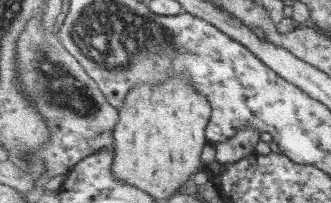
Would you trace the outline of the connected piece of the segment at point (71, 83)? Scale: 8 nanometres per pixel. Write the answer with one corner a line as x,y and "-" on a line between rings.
35,18
27,24
17,46
25,92
37,104
41,114
47,114
52,134
51,140
41,150
46,164
46,174
36,179
37,186
41,187
55,176
67,175
84,158
101,149
114,148
114,129
120,120
120,109
110,103
79,59
59,40
59,34
45,30
41,18

